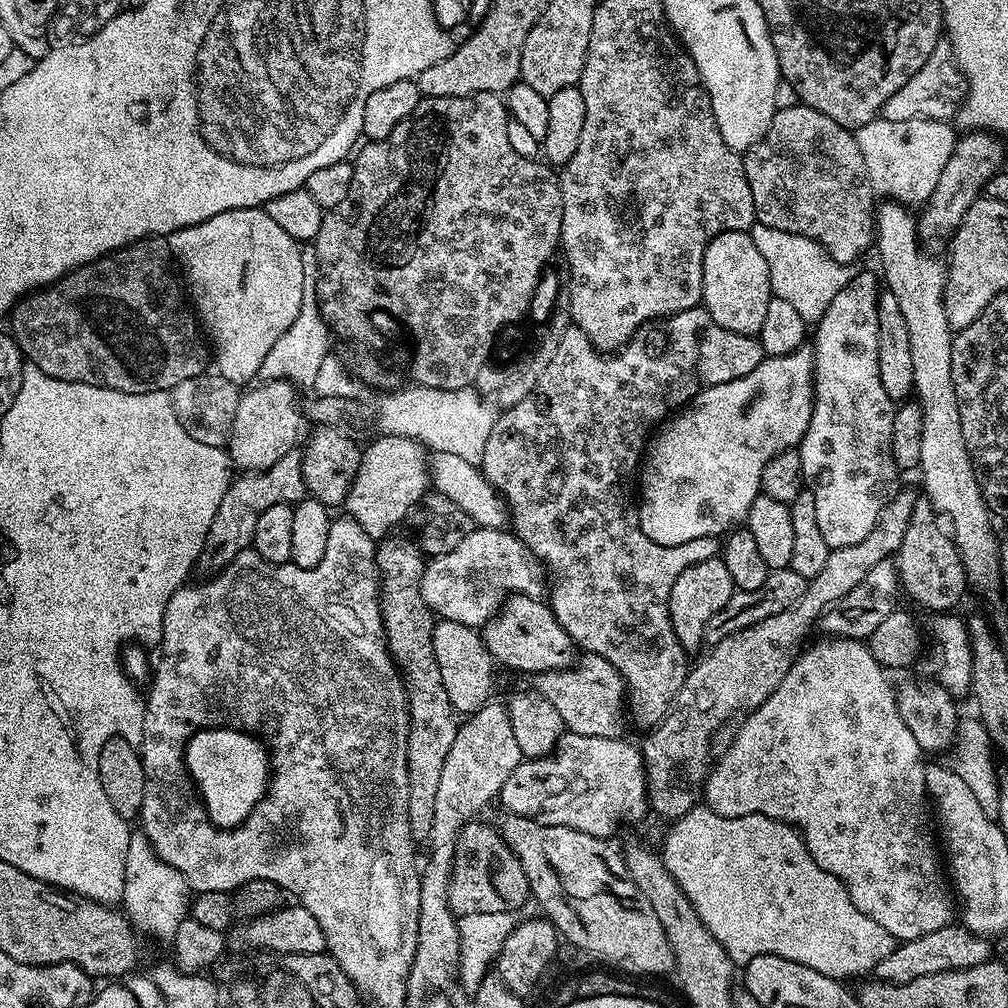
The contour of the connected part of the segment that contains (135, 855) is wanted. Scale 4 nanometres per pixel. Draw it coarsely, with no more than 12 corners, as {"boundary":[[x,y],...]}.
{"boundary":[[140,830],[126,850],[122,908],[164,942],[190,912],[190,889]]}

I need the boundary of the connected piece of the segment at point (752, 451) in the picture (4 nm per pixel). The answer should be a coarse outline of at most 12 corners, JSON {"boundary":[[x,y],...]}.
{"boundary":[[813,349],[701,387],[647,441],[640,529],[747,521],[810,426]]}

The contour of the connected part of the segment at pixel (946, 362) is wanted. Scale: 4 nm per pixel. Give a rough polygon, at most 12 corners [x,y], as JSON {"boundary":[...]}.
{"boundary":[[905,205],[875,209],[922,410],[923,495],[950,525],[969,585],[1004,600],[1000,536],[962,438],[944,309]]}

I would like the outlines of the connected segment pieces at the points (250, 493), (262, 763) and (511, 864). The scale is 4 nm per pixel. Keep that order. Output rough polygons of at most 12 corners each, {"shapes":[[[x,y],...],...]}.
{"shapes":[[[293,450],[222,494],[198,561],[218,573],[252,548],[270,506],[305,499]],[[202,728],[184,765],[217,828],[237,828],[268,790],[269,749]],[[493,825],[456,840],[448,904],[457,917],[530,900],[514,850]]]}

